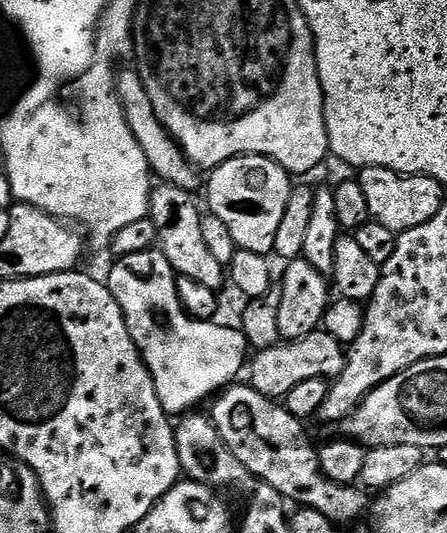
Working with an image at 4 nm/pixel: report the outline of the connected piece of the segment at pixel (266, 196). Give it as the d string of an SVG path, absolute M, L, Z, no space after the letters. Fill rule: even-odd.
M237 155L235 159L213 168L209 175L210 180L204 183L209 214L224 221L239 251L269 256L276 245L276 229L280 229L280 221L292 190L290 172L263 155Z

